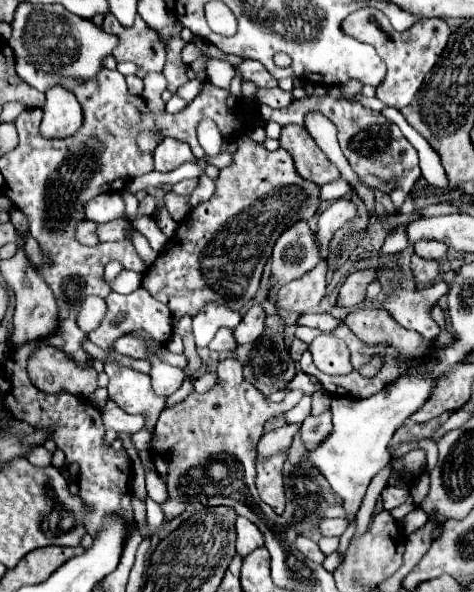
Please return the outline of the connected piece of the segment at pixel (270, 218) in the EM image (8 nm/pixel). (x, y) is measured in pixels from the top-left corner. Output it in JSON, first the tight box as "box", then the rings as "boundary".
{"box":[142,135,322,317],"boundary":[[[242,135],[238,139],[238,149],[234,153],[232,163],[236,165],[220,169],[212,199],[196,205],[184,217],[184,221],[178,225],[176,235],[166,243],[166,251],[162,251],[154,267],[144,273],[142,287],[148,289],[154,299],[166,303],[170,311],[178,317],[196,315],[208,303],[218,303],[240,311],[250,299],[254,299],[260,285],[262,269],[278,237],[290,225],[312,219],[318,207],[322,205],[320,185],[298,177],[298,171],[294,171],[294,159],[286,153],[286,149],[268,151],[256,141],[252,141],[248,135]]]}

